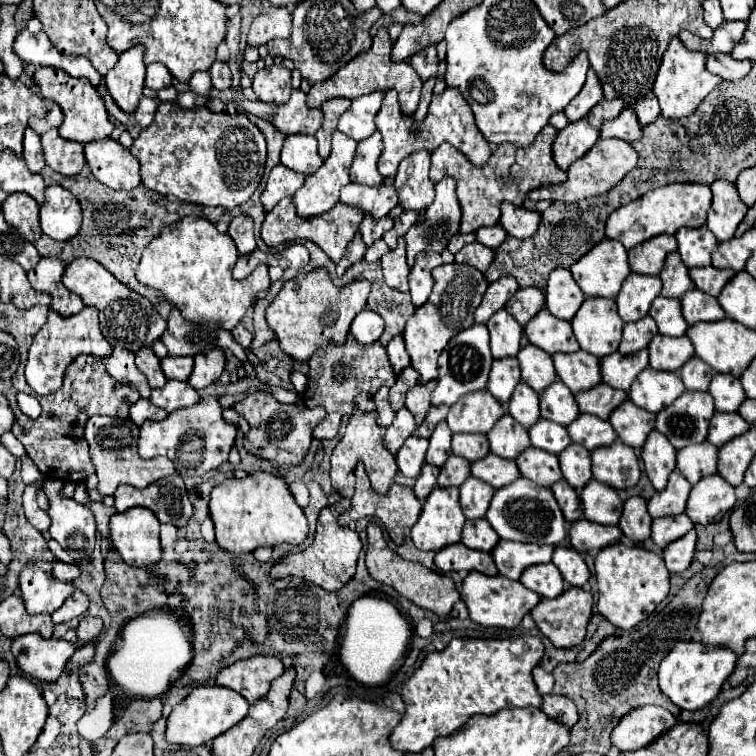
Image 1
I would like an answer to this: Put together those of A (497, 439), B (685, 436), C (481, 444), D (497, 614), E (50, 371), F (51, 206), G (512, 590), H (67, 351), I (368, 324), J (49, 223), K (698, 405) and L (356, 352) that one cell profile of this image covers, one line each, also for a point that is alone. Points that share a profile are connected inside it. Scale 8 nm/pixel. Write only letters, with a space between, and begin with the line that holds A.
A
B K
C
D G
E H
F J
I
L

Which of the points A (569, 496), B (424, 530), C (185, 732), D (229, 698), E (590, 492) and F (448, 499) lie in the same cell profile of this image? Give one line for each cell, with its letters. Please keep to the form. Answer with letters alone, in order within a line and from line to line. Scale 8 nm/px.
A
B F
C D
E

